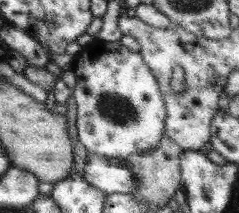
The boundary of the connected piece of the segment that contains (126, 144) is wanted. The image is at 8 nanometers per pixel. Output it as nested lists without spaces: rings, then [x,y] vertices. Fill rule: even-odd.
[[[94,37],[74,58],[72,71],[76,76],[76,86],[72,93],[77,103],[76,135],[89,154],[119,160],[156,148],[164,136],[164,119],[167,119],[167,111],[164,111],[165,100],[161,89],[158,89],[157,77],[146,65],[141,54],[128,49],[120,41],[106,42]]]

